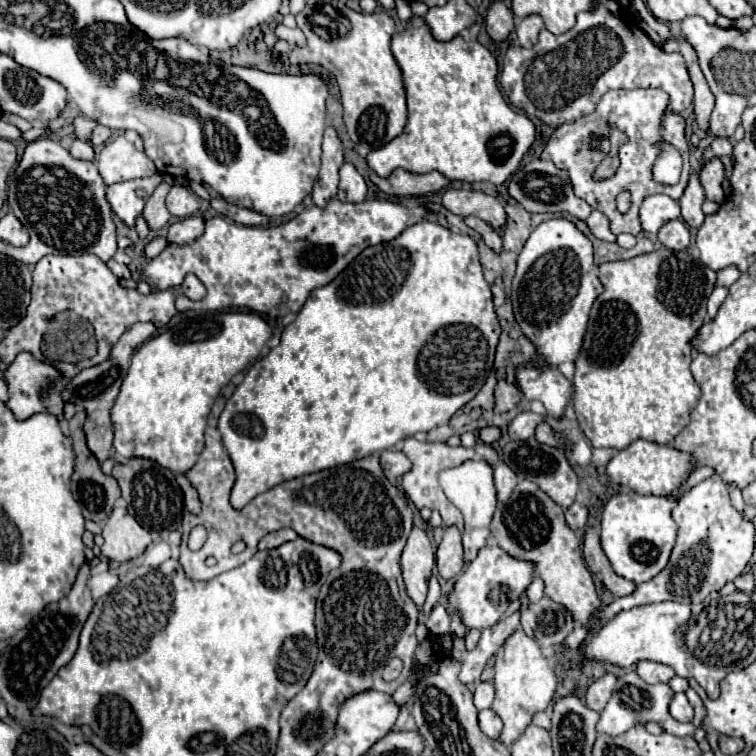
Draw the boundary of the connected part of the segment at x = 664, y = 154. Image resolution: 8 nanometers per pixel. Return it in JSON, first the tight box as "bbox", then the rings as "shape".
{"bbox":[652,143,682,186],"shape":[[[663,143],[658,154],[658,160],[652,168],[652,178],[658,184],[672,186],[678,182],[682,170],[682,158],[678,150],[668,143]]]}

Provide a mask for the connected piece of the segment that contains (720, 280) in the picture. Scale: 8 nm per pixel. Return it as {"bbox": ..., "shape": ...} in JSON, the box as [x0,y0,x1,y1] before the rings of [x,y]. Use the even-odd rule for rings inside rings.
{"bbox":[716,266,740,288],"shape":[[[728,266],[728,268],[724,268],[722,272],[717,273],[716,285],[722,285],[729,288],[730,284],[734,284],[738,278],[740,278],[738,268],[736,268],[736,266]]]}

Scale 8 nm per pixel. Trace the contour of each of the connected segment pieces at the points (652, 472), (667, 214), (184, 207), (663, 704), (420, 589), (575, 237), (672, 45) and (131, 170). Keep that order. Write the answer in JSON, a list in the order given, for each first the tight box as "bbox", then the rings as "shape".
[{"bbox":[606,438,692,496],"shape":[[[642,438],[634,440],[628,448],[618,450],[606,464],[606,476],[610,482],[628,486],[638,494],[654,494],[654,496],[666,496],[674,492],[688,478],[690,470],[692,458],[686,452],[676,452],[676,448],[672,446],[658,446]]]},{"bbox":[640,194,680,234],"shape":[[[666,194],[648,196],[640,208],[642,228],[648,234],[656,234],[662,224],[670,220],[678,220],[678,218],[680,218],[680,206],[676,200],[672,200]]]},{"bbox":[166,186,198,218],"shape":[[[172,186],[166,196],[166,206],[174,218],[188,218],[198,210],[198,198],[184,186]]]},{"bbox":[598,672,696,736],"shape":[[[628,672],[622,678],[618,678],[612,698],[608,700],[606,708],[600,712],[600,720],[598,720],[598,732],[602,734],[610,734],[610,736],[618,736],[624,734],[626,730],[630,730],[632,726],[638,724],[646,724],[646,722],[660,722],[662,728],[668,734],[674,736],[692,736],[696,732],[696,726],[692,722],[678,722],[672,720],[672,716],[668,716],[668,700],[672,700],[672,688],[668,684],[646,684],[636,672]]]},{"bbox":[400,526,434,606],"shape":[[[418,526],[412,528],[400,556],[400,566],[406,594],[414,600],[416,606],[422,606],[428,592],[428,580],[434,568],[434,550],[422,528]]]},{"bbox":[510,218,602,366],"shape":[[[552,218],[542,222],[518,256],[510,300],[522,334],[536,346],[548,366],[578,358],[588,314],[598,294],[602,294],[602,284],[592,260],[592,242],[570,220]]]},{"bbox":[662,38,714,132],"shape":[[[680,38],[664,42],[662,48],[664,50],[676,50],[684,56],[686,68],[690,72],[690,80],[694,84],[694,116],[696,116],[696,122],[698,122],[700,130],[706,132],[708,130],[708,120],[710,120],[710,114],[712,114],[712,108],[714,108],[714,94],[710,92],[710,88],[706,84],[706,78],[700,72],[696,52],[692,52],[692,46],[684,44],[684,40],[680,40]]]},{"bbox":[98,136,156,184],"shape":[[[116,136],[104,144],[104,150],[98,156],[98,168],[106,184],[156,174],[154,162],[144,152],[138,152],[124,136]]]}]

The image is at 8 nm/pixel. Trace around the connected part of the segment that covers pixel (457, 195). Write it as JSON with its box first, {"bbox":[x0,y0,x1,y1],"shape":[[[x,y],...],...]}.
{"bbox":[442,188,508,230],"shape":[[[446,188],[442,196],[442,206],[450,210],[452,214],[460,216],[478,216],[484,222],[488,222],[494,230],[500,230],[508,216],[504,206],[498,198],[488,196],[478,190],[462,190],[462,188]]]}

